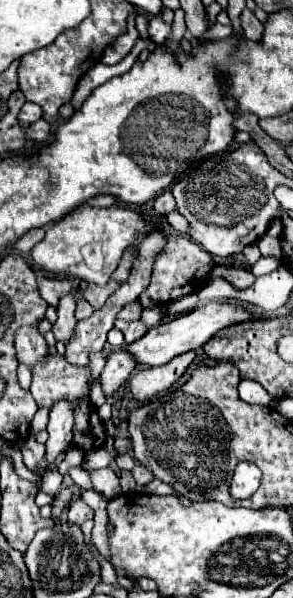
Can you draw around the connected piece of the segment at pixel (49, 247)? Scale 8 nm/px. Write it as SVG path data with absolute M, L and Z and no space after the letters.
M81 204L69 216L59 220L39 244L33 246L31 256L37 266L55 278L79 278L87 284L105 286L111 274L117 270L123 252L133 246L141 234L147 232L145 226L145 218L131 208L95 208Z

